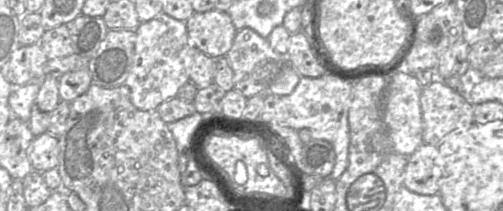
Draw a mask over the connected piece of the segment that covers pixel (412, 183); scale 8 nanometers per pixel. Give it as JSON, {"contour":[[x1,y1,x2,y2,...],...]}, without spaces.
{"contour":[[422,143,408,156,402,185,410,191,422,195,439,193,439,152,437,145]]}

